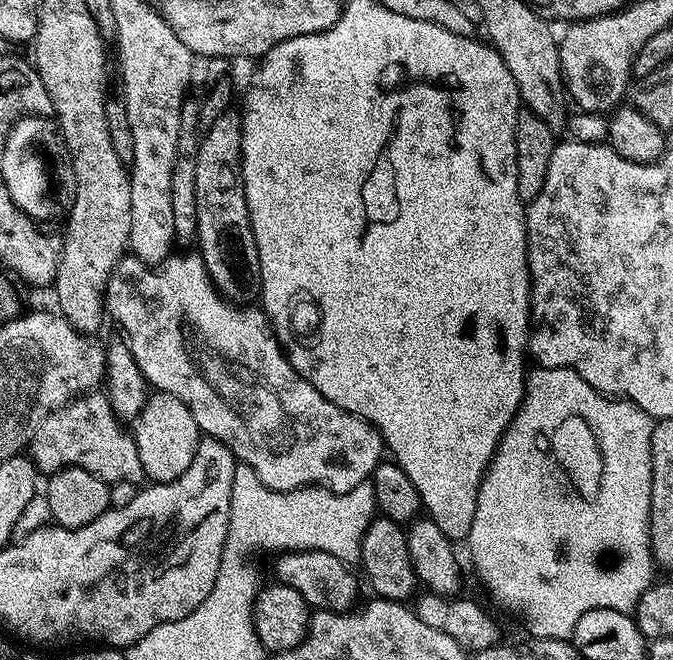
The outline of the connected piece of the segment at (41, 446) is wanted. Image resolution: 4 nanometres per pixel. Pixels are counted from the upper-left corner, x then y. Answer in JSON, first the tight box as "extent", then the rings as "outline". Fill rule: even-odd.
{"extent":[30,390,145,486],"outline":[[[93,390],[68,401],[63,408],[46,417],[32,436],[30,455],[44,474],[59,472],[62,468],[81,468],[102,478],[109,486],[119,480],[139,485],[145,479],[142,458],[138,458],[135,435],[124,428],[127,427],[114,414],[107,395]]]}

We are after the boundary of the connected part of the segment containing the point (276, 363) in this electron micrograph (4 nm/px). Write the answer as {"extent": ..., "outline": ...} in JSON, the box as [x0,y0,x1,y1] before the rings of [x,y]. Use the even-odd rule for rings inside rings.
{"extent":[104,250,386,492],"outline":[[[192,250],[185,256],[169,255],[167,260],[157,263],[155,266],[146,266],[145,261],[139,260],[135,254],[124,255],[108,280],[108,289],[104,292],[104,307],[111,323],[113,320],[124,331],[123,339],[132,352],[132,357],[138,362],[145,381],[155,391],[165,392],[178,398],[178,402],[182,402],[186,406],[186,410],[190,410],[190,414],[194,414],[194,422],[198,422],[201,433],[204,436],[213,436],[214,439],[225,444],[235,454],[237,461],[250,466],[254,470],[254,474],[258,474],[258,478],[270,490],[289,492],[299,488],[319,486],[328,488],[332,492],[349,492],[354,490],[354,486],[365,483],[376,471],[376,467],[382,463],[383,456],[380,455],[385,455],[386,449],[384,439],[380,436],[380,429],[375,428],[367,420],[363,420],[361,416],[355,416],[334,406],[334,402],[330,402],[321,392],[314,390],[314,386],[310,386],[310,382],[306,382],[306,378],[302,378],[302,374],[298,374],[298,370],[294,370],[294,366],[290,366],[290,362],[284,357],[280,339],[276,337],[276,332],[273,330],[268,316],[264,313],[263,307],[241,306],[224,299],[220,295],[220,291],[213,286],[199,251]]]}

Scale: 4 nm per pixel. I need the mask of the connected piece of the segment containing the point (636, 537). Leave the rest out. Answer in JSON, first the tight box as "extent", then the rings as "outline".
{"extent":[466,367,653,640],"outline":[[[533,367],[524,382],[524,400],[514,414],[510,426],[504,431],[492,461],[484,472],[478,490],[478,502],[474,510],[474,522],[466,537],[472,564],[480,580],[492,591],[500,604],[521,612],[529,620],[528,628],[538,640],[568,640],[576,629],[578,618],[586,610],[609,608],[631,613],[638,598],[649,586],[648,564],[652,557],[650,534],[650,486],[652,485],[652,426],[653,417],[648,416],[637,404],[623,398],[613,398],[594,390],[572,368]]]}

